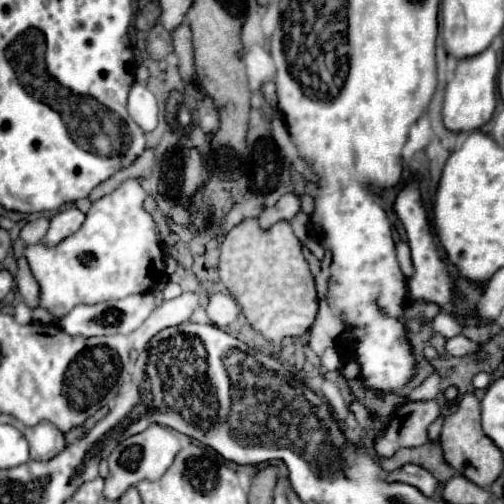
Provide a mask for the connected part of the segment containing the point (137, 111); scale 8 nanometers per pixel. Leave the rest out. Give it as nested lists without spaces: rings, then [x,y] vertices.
[[[134,83],[128,93],[128,113],[142,127],[142,131],[154,131],[158,125],[160,109],[152,91],[142,83]]]

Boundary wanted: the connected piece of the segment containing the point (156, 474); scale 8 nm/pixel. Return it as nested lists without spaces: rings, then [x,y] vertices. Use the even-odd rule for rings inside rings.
[[[152,423],[150,427],[146,427],[142,433],[136,433],[124,441],[118,443],[118,447],[108,455],[108,467],[110,473],[106,477],[106,485],[104,485],[104,495],[112,501],[120,499],[120,495],[126,493],[128,487],[136,485],[138,481],[156,481],[160,479],[166,469],[172,465],[176,453],[180,451],[180,441],[174,435],[174,431],[170,427],[162,427],[158,423]]]

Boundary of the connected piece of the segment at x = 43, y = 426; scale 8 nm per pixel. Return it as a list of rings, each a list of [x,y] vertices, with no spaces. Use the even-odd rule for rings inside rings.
[[[48,421],[38,423],[36,427],[22,425],[22,431],[30,445],[30,457],[36,461],[50,461],[66,447],[64,435]]]

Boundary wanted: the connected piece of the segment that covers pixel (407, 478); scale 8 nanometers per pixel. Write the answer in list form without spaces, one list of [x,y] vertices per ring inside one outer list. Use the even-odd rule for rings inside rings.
[[[408,463],[408,465],[404,465],[404,467],[400,467],[400,469],[392,471],[392,473],[388,473],[386,481],[388,483],[400,481],[400,483],[412,485],[418,491],[422,491],[426,497],[432,497],[434,491],[436,491],[436,485],[438,485],[438,481],[426,469],[422,469],[420,465],[412,465],[412,463]]]

